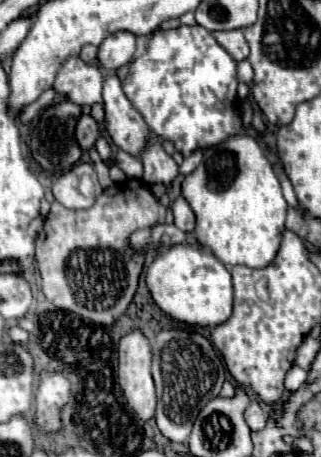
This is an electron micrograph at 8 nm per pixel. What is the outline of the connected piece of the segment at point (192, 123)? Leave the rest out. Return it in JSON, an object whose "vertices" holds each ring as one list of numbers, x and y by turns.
{"vertices":[[181,25,177,29,157,29,151,33,147,51,131,61,129,73,123,81,123,91,131,105,143,115,153,133,171,141,175,151,189,157,197,149,207,149,223,143,235,133,243,131,243,123,237,111,237,61,215,41,215,37,199,25]]}

